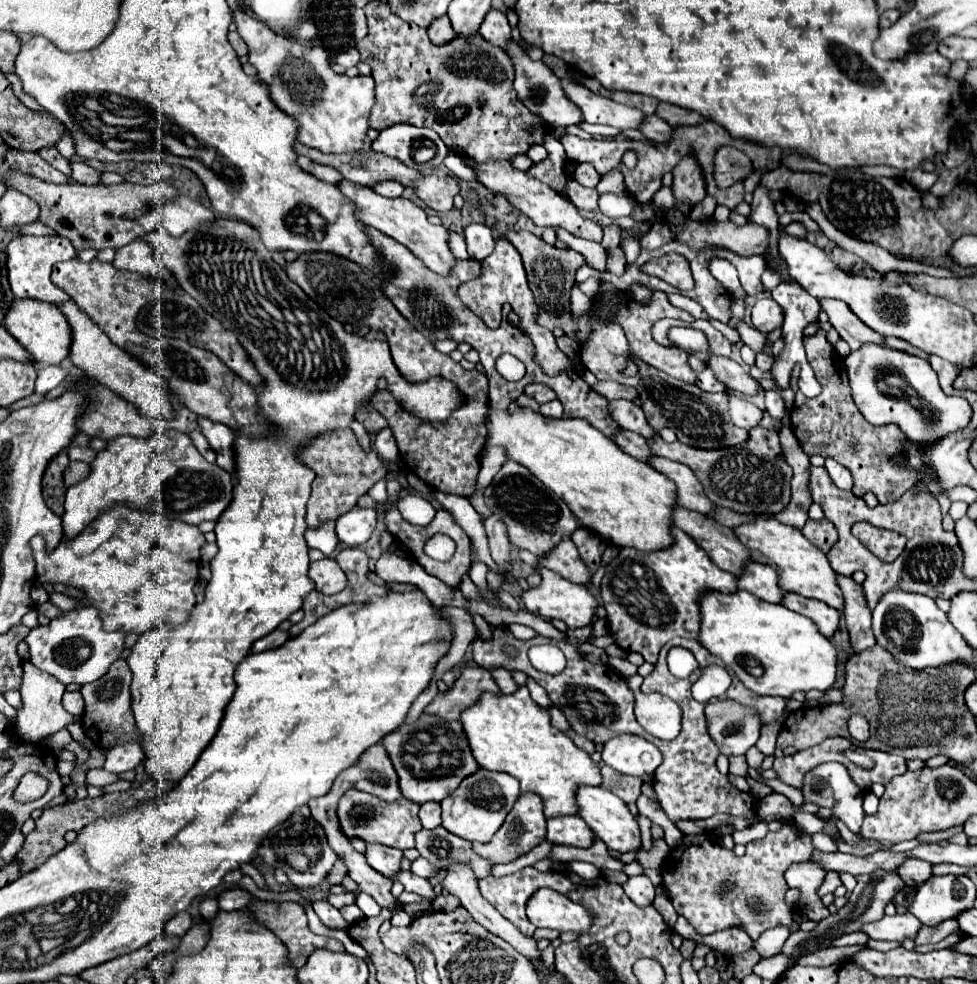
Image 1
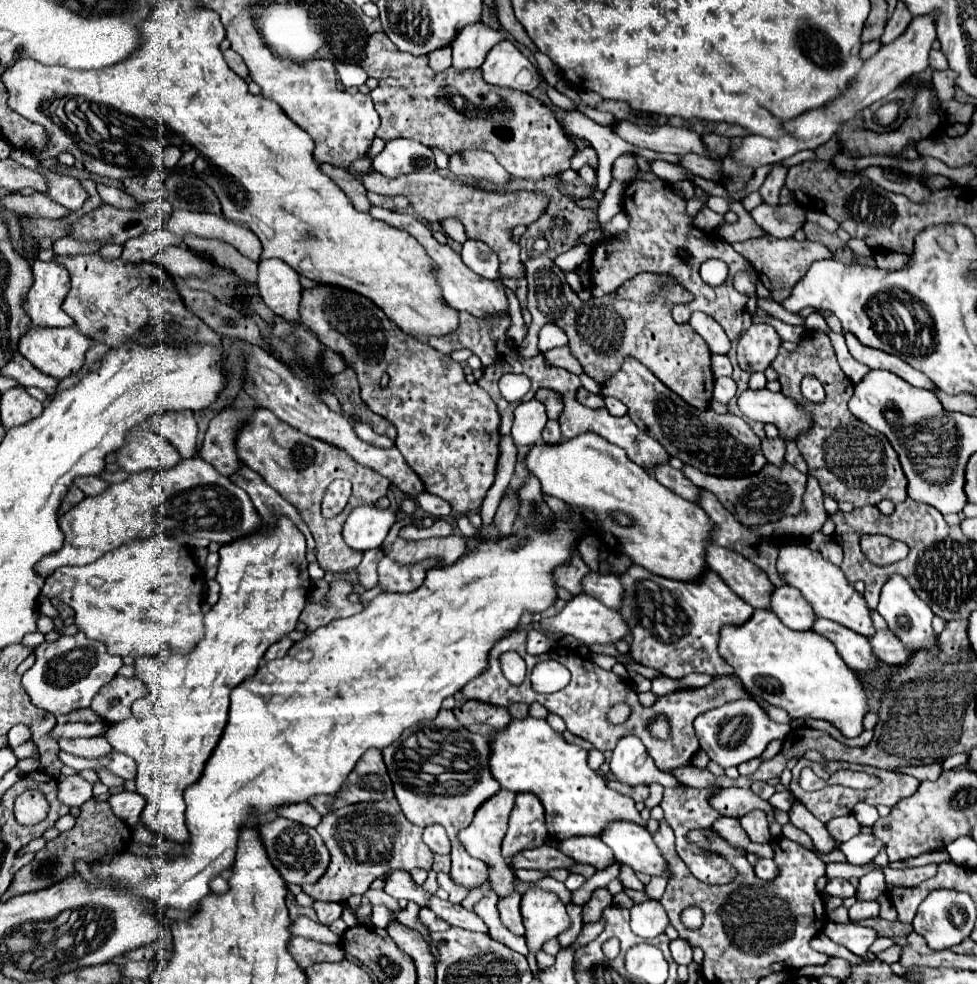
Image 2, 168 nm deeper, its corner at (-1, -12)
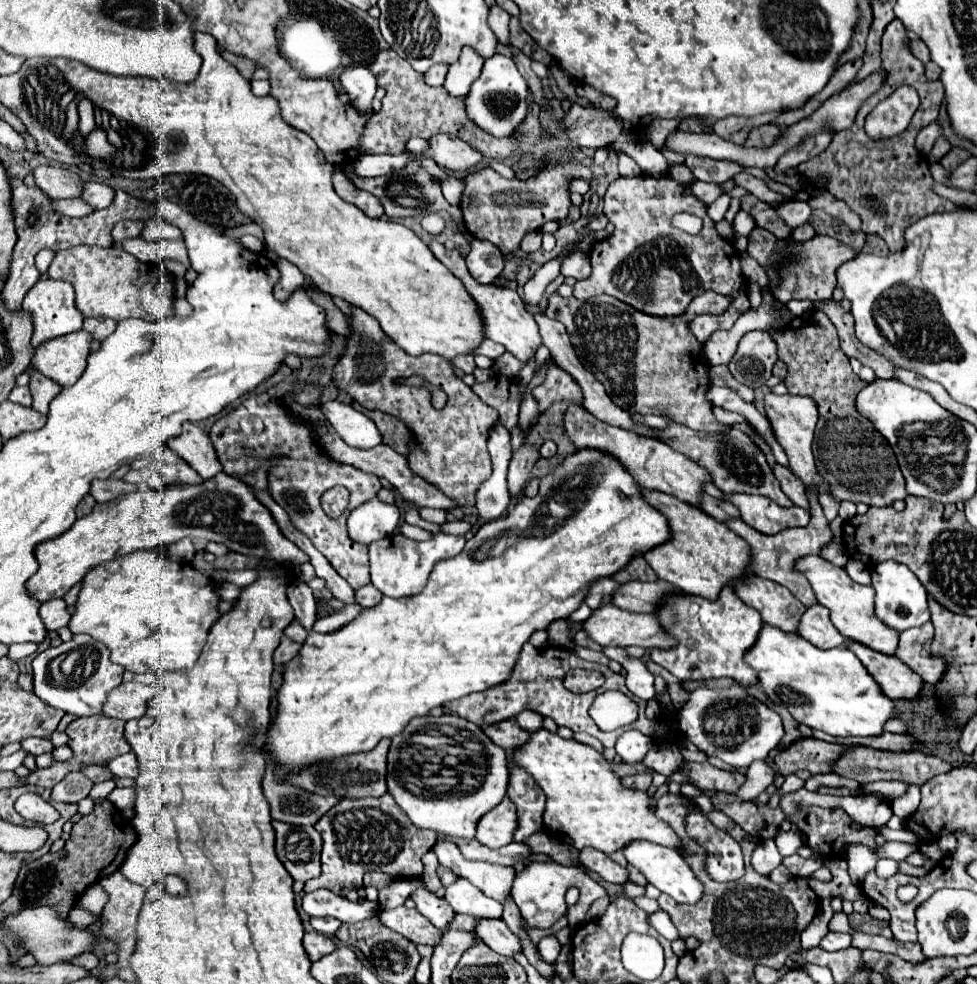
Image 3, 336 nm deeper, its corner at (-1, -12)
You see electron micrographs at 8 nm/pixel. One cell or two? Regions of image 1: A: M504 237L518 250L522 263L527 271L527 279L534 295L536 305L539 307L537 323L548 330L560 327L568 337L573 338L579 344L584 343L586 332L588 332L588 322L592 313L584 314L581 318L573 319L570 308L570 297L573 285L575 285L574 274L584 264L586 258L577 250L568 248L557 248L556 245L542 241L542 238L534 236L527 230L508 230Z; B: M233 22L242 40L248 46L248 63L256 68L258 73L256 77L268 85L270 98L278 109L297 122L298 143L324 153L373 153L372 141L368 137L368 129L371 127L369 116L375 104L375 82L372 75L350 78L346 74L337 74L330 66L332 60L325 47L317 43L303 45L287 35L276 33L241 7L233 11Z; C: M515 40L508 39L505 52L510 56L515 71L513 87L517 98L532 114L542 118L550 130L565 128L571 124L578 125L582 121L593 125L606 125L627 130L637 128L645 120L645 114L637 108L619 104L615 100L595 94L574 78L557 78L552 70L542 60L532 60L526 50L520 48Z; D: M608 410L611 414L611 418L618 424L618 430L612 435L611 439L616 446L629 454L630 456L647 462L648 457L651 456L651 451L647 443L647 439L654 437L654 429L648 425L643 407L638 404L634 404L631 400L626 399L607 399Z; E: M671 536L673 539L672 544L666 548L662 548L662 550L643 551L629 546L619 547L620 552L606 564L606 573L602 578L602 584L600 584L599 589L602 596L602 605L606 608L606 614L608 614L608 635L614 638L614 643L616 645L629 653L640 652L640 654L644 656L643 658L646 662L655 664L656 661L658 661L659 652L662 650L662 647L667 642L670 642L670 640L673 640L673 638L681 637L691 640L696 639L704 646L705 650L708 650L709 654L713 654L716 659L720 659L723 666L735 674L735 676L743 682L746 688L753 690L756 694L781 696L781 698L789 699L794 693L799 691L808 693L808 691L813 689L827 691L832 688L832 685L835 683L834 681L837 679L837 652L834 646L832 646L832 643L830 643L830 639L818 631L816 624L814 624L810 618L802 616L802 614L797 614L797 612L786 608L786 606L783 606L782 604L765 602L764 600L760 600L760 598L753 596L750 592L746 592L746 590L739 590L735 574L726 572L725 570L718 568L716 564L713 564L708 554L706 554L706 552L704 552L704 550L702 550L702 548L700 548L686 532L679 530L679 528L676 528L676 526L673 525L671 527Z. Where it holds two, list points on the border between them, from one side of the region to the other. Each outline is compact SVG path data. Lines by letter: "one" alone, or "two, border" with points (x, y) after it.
A: one
B: one
C: two, border (561, 79), (559, 81), (561, 88), (579, 109), (584, 120)
D: two, border (619, 427), (632, 430), (646, 439)
E: two, border (738, 590), (724, 593), (707, 589), (698, 597), (699, 626), (695, 638)

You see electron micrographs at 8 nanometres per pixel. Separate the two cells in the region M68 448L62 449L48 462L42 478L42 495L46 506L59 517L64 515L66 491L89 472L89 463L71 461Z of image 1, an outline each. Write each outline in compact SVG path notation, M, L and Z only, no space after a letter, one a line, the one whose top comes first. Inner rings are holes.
M68 448L62 449L56 457L48 462L47 470L42 478L42 495L46 506L59 517L64 515L64 502L67 489L63 484L63 472L67 470L69 462Z
M70 461L67 470L63 472L63 484L66 489L76 484L89 472L89 463L84 461Z

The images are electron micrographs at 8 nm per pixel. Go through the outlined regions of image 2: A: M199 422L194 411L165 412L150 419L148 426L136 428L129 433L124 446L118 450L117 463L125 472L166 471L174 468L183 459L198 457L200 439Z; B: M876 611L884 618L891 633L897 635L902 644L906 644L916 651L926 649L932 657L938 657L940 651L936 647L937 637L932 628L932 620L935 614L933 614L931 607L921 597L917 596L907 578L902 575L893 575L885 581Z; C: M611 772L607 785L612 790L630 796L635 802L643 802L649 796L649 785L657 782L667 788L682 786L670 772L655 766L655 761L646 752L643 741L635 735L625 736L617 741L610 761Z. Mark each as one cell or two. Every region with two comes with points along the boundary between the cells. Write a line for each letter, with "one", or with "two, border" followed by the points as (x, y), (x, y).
A: two, border (148, 425), (164, 437), (184, 458)
B: one
C: two, border (610, 776), (630, 785), (648, 785)

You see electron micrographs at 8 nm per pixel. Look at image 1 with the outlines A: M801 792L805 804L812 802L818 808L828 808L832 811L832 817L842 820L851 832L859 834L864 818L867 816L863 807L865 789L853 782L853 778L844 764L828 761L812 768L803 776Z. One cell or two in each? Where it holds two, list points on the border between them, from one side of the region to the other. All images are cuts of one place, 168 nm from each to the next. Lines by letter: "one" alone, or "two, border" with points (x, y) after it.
A: one

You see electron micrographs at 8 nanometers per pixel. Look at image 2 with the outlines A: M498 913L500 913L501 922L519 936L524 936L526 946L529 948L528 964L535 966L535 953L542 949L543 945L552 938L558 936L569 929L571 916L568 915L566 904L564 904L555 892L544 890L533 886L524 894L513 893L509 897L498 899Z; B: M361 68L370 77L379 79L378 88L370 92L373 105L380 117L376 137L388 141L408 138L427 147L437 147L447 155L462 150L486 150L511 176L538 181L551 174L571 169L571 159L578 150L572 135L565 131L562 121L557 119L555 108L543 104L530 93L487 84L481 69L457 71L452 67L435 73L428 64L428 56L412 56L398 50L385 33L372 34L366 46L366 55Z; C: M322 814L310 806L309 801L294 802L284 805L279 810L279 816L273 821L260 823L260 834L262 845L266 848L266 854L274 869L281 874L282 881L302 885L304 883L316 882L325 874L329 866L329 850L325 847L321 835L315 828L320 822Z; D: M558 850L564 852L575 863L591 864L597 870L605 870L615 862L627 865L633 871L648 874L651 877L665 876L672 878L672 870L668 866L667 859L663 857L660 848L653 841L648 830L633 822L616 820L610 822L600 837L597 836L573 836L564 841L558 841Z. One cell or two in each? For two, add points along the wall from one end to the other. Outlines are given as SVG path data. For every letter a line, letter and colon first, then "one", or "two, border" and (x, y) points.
A: two, border (521, 895), (519, 910), (524, 935)
B: one
C: two, border (279, 816), (287, 817), (314, 828)
D: two, border (600, 837), (612, 852), (616, 861)

